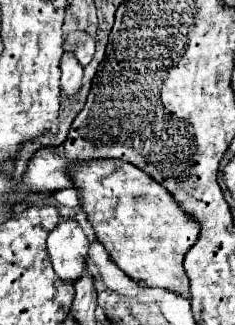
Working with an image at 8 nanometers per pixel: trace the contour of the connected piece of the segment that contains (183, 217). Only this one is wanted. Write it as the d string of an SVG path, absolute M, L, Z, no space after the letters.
M91 160L81 162L69 168L71 178L75 180L75 188L83 196L83 210L87 220L91 222L97 240L105 246L111 260L133 280L141 280L151 288L165 288L175 294L181 294L189 300L189 278L183 268L183 258L187 250L197 242L199 222L189 216L159 182L155 182L149 174L135 168L133 164L121 160Z

